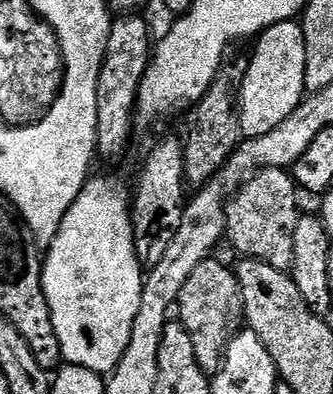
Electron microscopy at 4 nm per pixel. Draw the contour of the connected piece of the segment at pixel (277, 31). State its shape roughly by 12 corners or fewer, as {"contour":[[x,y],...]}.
{"contour":[[298,20],[260,33],[239,96],[244,138],[305,97]]}

